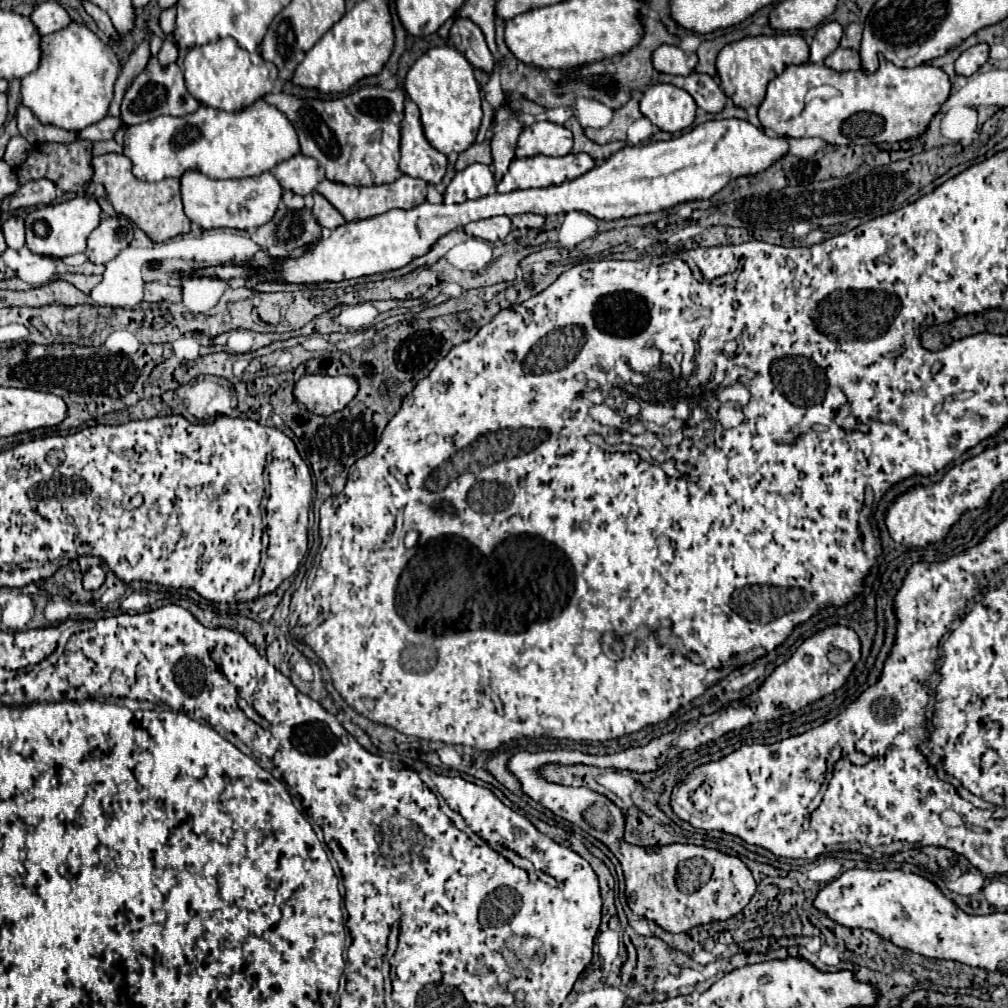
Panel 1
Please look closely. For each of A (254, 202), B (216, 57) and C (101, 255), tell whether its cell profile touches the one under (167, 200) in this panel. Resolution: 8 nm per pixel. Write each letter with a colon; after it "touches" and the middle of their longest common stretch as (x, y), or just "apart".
A: touches (182, 202)
B: apart
C: touches (126, 217)

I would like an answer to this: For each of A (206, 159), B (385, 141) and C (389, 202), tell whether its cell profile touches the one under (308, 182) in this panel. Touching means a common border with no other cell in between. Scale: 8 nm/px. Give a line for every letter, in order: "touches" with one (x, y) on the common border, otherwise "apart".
A: touches (284, 160)
B: touches (315, 160)
C: touches (318, 184)

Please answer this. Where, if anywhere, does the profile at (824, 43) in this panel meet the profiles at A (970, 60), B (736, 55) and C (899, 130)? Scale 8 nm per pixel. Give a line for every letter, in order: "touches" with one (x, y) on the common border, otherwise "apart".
A: apart
B: touches (809, 53)
C: touches (815, 62)

